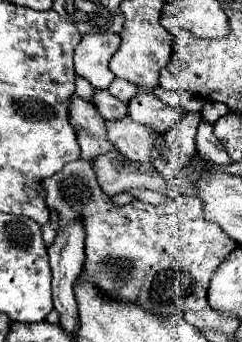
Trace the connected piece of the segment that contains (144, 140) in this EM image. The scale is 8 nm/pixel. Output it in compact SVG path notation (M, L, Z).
M123 117L121 121L105 121L107 139L111 145L131 161L151 161L151 145L153 137L147 127L135 123L131 117Z

